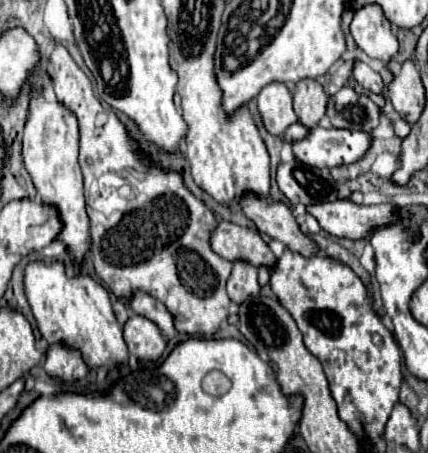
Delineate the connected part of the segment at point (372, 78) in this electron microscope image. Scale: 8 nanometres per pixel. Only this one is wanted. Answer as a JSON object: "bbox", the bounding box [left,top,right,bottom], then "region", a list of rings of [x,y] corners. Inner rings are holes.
{"bbox":[352,59,382,93],"region":[[[360,59],[354,61],[352,77],[354,77],[364,89],[368,89],[368,91],[372,91],[372,93],[380,93],[380,91],[382,91],[382,77],[380,77],[370,65],[366,65],[366,63],[360,61]]]}

